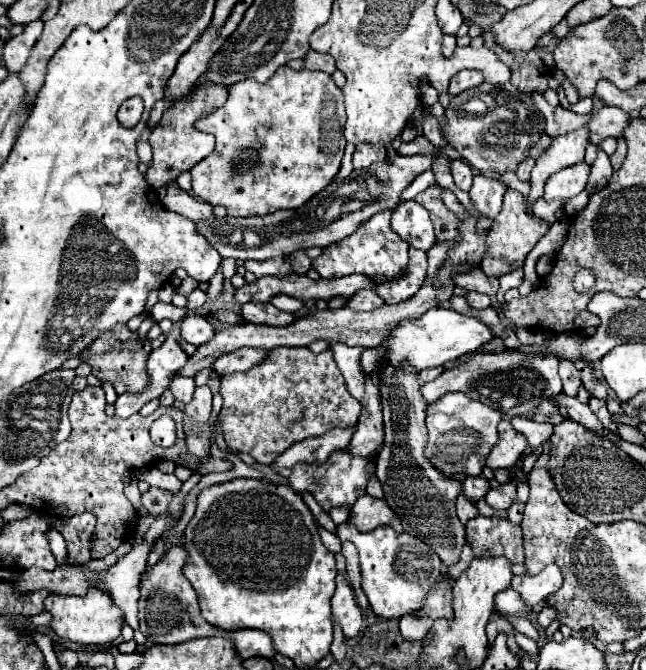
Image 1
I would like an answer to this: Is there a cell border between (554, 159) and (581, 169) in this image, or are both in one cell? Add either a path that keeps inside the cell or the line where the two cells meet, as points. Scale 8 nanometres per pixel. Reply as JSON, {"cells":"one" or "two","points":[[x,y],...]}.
{"cells":"two","points":[[544,197],[545,185],[554,174],[557,174],[560,170],[563,170],[564,168],[569,168],[574,164],[578,164],[578,162],[584,161]]}

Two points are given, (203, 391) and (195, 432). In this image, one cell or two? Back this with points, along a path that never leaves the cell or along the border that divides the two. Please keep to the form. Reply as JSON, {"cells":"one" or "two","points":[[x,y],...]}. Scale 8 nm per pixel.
{"cells":"one","points":[[198,417]]}

